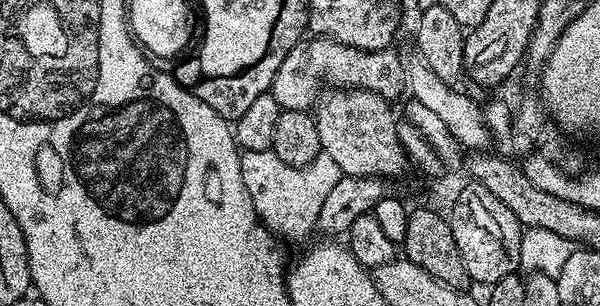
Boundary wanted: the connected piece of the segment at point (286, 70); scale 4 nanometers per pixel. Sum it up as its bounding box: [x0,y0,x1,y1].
[271,36,403,110]

